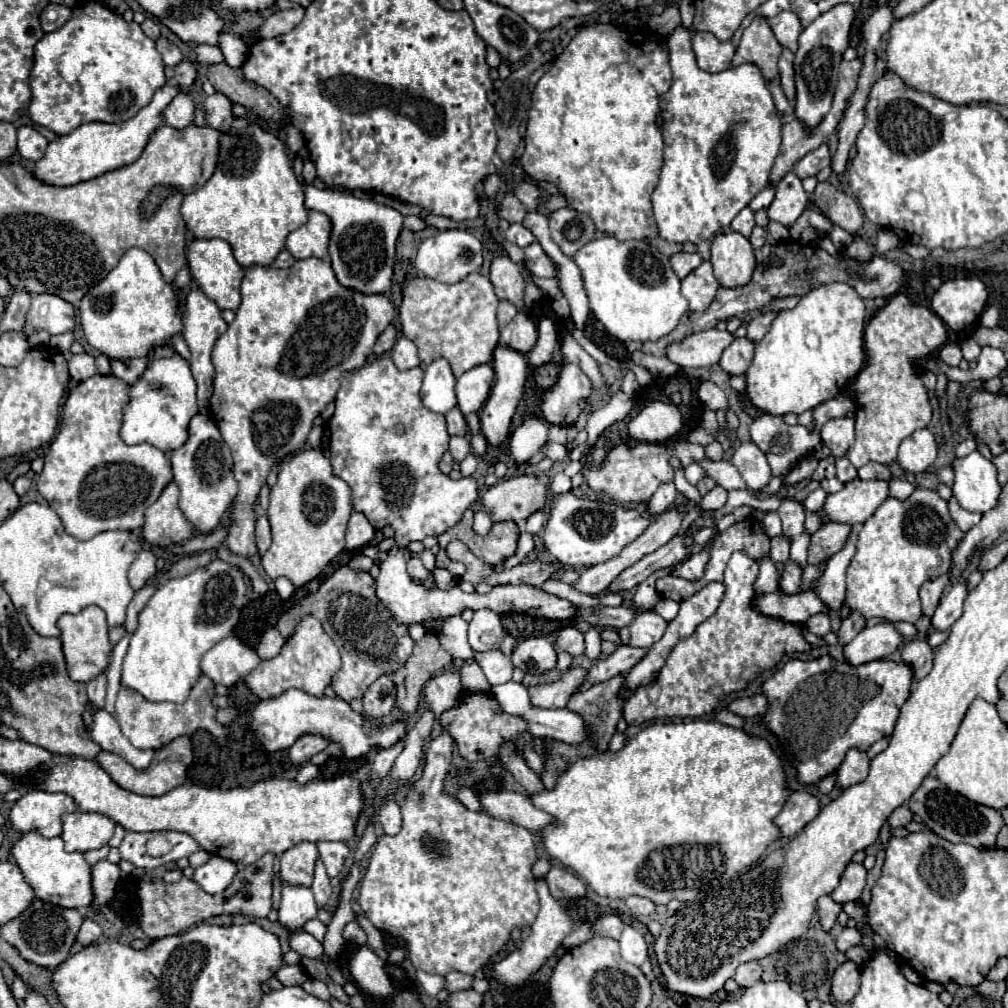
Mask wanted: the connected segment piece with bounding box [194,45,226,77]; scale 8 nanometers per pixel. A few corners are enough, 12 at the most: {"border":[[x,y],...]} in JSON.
{"border":[[198,45],[198,71],[226,61],[218,47]]}

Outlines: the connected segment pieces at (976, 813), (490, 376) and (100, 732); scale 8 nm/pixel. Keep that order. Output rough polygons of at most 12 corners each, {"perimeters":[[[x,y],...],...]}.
{"perimeters":[[[932,775],[908,807],[942,839],[994,847],[1000,811]],[[476,365],[456,381],[464,415],[478,413],[490,395],[494,369]],[[104,709],[94,713],[92,739],[108,753],[146,769],[152,749],[136,749]]]}

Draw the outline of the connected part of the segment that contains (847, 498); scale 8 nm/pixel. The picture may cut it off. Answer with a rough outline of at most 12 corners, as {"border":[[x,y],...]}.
{"border":[[854,479],[828,495],[832,521],[858,525],[890,497],[888,481]]}

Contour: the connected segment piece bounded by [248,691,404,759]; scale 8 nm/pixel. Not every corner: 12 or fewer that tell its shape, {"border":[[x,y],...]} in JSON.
{"border":[[304,691],[260,701],[248,725],[266,751],[330,737],[348,759],[392,747],[404,723],[372,727],[342,699]]}

